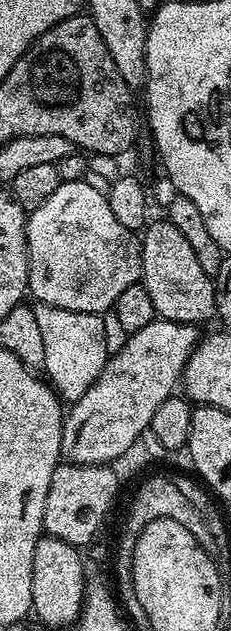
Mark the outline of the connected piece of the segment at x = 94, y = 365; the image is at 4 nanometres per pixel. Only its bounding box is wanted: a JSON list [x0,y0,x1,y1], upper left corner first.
[33,302,111,404]

